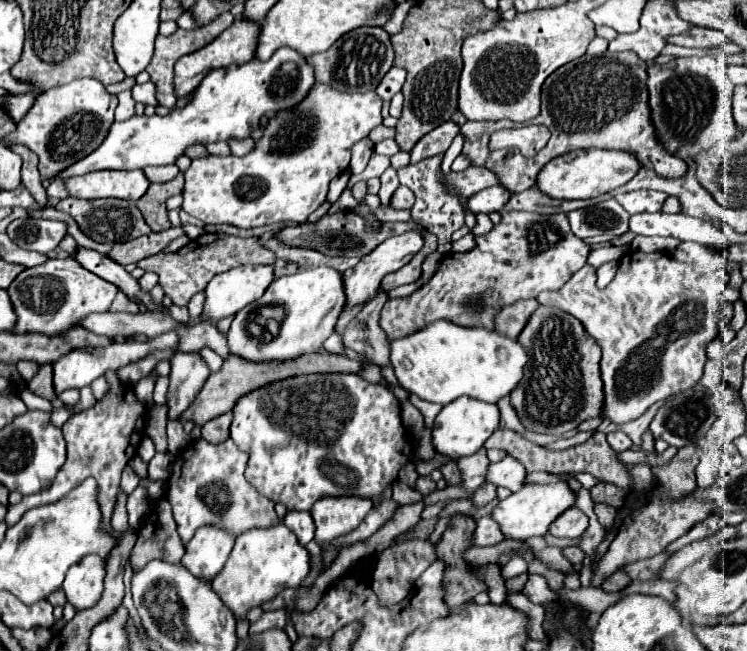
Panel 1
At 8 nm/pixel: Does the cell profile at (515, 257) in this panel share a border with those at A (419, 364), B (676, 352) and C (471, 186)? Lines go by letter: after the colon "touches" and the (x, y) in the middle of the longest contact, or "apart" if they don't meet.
A: touches (445, 320)
B: touches (563, 285)
C: apart

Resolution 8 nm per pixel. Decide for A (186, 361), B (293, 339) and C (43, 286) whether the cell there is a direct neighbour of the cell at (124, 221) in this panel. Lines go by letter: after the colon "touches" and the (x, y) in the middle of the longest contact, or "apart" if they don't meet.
A: apart
B: apart
C: apart

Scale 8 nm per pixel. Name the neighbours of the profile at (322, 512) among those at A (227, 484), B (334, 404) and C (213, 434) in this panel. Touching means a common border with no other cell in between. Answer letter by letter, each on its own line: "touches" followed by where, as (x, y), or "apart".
A: apart
B: touches (340, 495)
C: apart

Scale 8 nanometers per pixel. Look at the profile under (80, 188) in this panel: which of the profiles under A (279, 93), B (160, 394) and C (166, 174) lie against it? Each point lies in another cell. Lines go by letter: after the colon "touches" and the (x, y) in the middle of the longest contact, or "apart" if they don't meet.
A: touches (104, 170)
B: apart
C: touches (146, 177)

